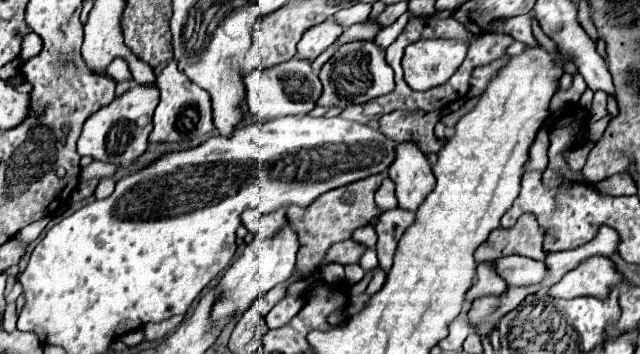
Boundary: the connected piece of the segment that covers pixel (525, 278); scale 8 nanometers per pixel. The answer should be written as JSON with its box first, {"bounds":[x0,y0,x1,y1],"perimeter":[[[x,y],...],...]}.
{"bounds":[493,255,547,285],"perimeter":[[[521,255],[501,257],[493,263],[493,267],[495,267],[495,273],[503,277],[507,285],[533,285],[533,283],[539,283],[547,273],[547,267],[543,261],[535,261]]]}

